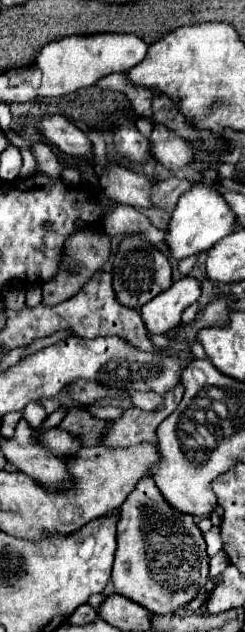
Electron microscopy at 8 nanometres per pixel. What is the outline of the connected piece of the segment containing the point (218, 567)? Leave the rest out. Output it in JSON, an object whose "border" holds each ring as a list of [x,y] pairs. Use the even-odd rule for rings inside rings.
{"border":[[[220,551],[218,555],[214,555],[210,559],[210,579],[216,579],[226,569],[226,565],[228,565],[228,557],[226,557],[224,551]]]}

